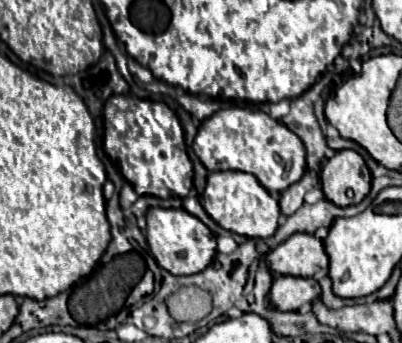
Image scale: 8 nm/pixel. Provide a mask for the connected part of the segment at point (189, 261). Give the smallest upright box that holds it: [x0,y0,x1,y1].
[145,208,216,274]

